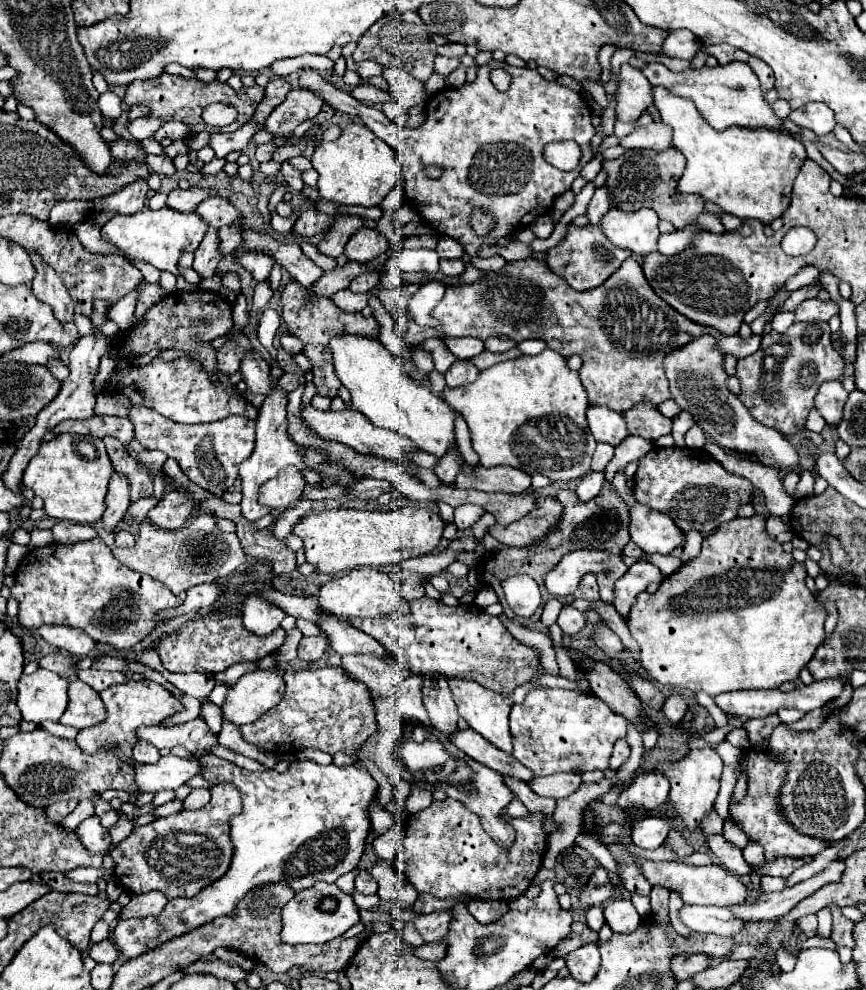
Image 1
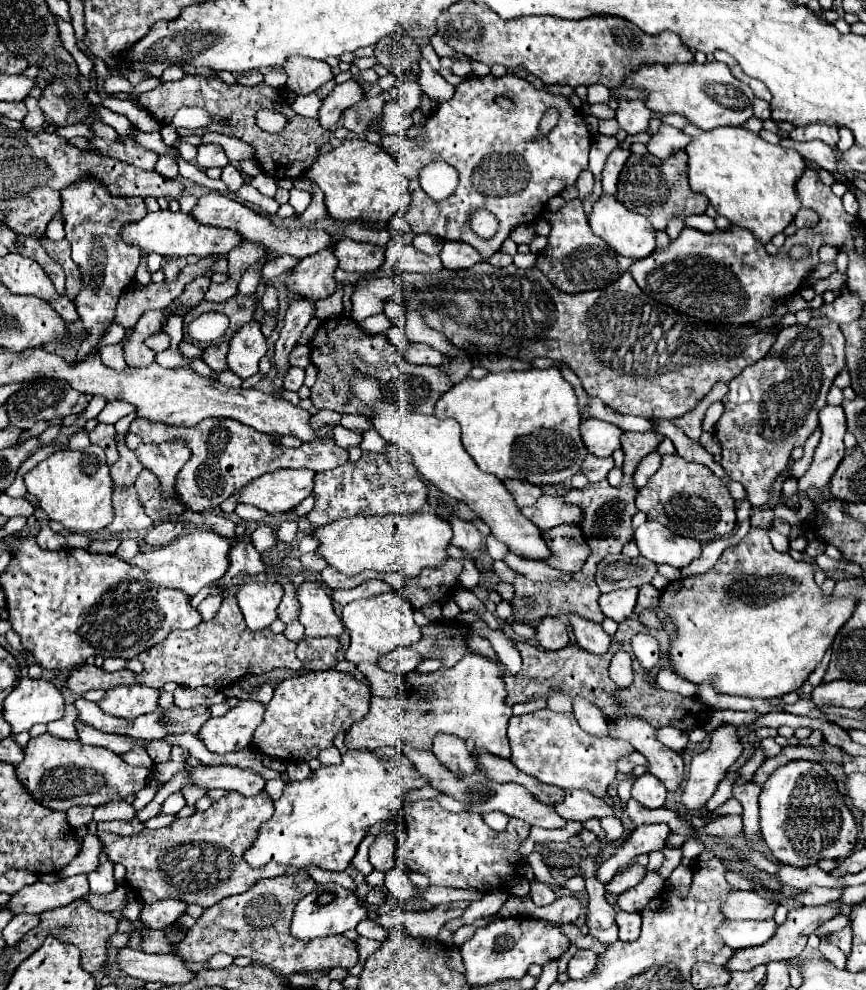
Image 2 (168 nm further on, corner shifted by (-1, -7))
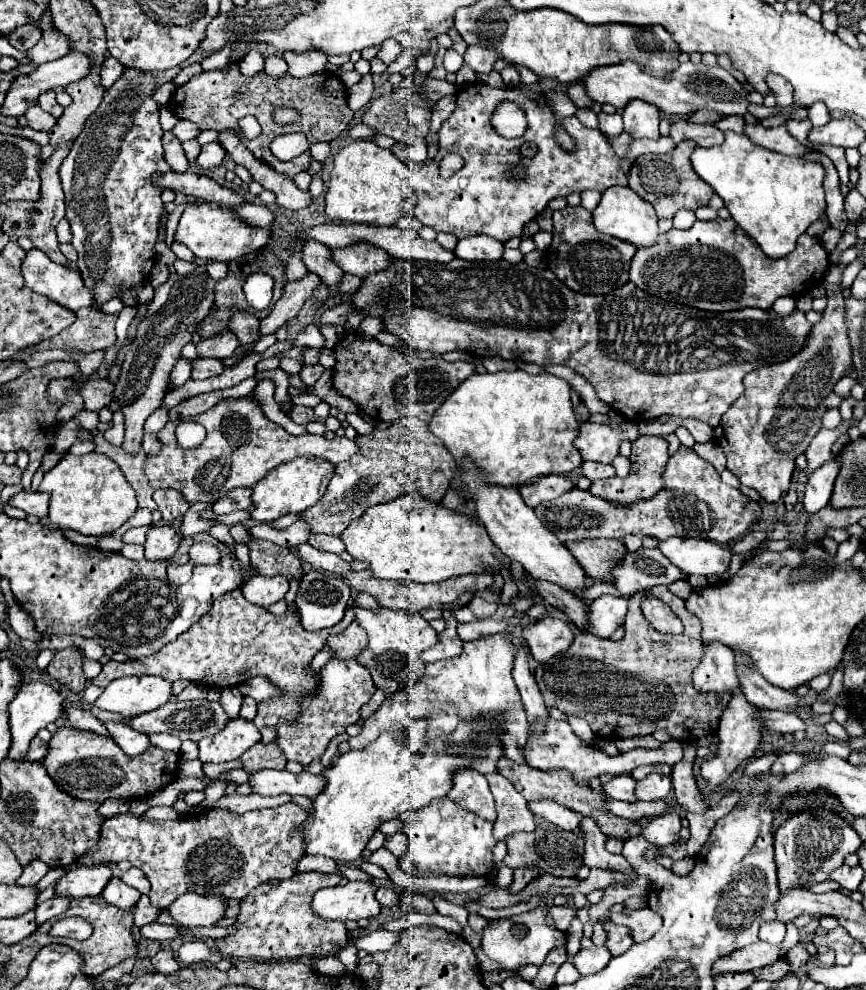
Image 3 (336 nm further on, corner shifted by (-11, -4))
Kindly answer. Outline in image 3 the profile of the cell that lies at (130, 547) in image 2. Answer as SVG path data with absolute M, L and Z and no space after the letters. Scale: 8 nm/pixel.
M124 544L120 554L128 560L142 560L144 558L144 546L136 546L136 544Z

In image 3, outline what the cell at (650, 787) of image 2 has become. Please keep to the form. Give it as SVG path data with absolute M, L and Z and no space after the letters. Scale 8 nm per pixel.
M648 774L644 780L636 784L636 798L638 800L664 800L672 790L670 778L660 774Z

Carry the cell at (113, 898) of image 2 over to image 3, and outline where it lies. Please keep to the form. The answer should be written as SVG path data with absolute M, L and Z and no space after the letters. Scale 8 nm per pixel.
M142 896L142 898L138 900L138 906L132 910L132 914L134 914L134 924L136 924L138 928L140 928L140 926L146 926L146 924L152 924L152 922L158 920L160 912L162 912L162 908L154 908L154 906L150 904L148 896Z

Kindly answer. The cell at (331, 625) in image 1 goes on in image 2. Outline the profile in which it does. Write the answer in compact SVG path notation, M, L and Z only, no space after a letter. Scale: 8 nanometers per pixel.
M306 581L304 585L300 585L298 601L302 605L300 623L306 629L306 637L342 637L344 635L344 625L342 625L340 617L334 613L330 595L316 581Z

